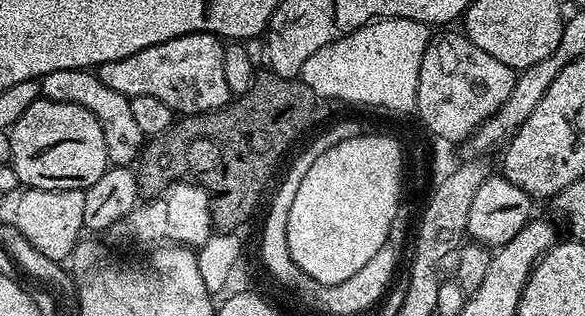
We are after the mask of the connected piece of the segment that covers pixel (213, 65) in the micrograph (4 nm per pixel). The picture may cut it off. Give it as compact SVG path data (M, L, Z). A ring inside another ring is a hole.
M188 33L167 39L167 43L143 47L143 51L127 55L127 59L115 59L111 63L98 65L95 72L106 87L119 91L119 95L124 97L152 95L167 103L167 107L171 107L177 115L210 113L213 109L228 105L231 100L227 79L223 75L224 54L222 38L213 33Z

